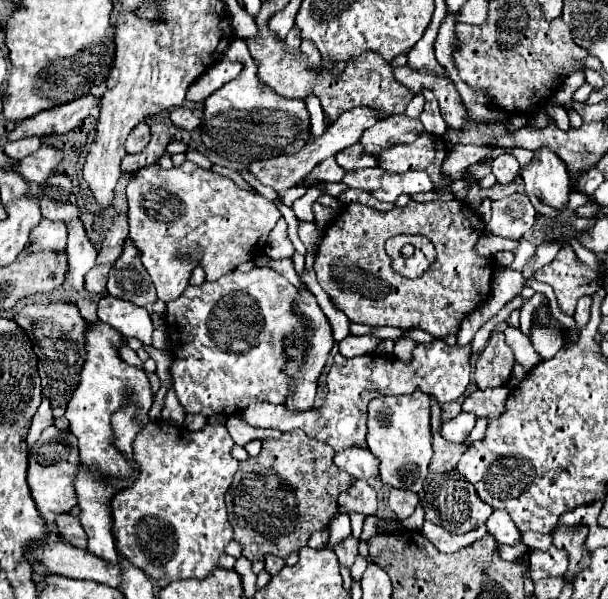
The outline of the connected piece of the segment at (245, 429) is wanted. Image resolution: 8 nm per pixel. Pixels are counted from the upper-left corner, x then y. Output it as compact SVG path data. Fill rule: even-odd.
M238 414L230 416L230 418L226 420L226 428L228 428L230 436L234 438L234 442L240 444L240 446L244 446L244 444L250 442L250 440L264 440L267 438L278 439L282 435L280 430L272 428L255 428L250 426L243 421Z

